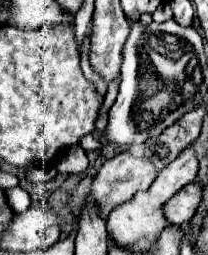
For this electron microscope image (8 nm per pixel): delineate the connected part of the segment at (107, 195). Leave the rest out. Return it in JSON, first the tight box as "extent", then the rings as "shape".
{"extent":[90,152,158,218],"shape":[[[122,152],[102,164],[94,176],[90,196],[98,202],[100,216],[108,218],[116,206],[128,202],[138,190],[148,190],[156,176],[158,170],[148,158],[134,158],[130,152]]]}

